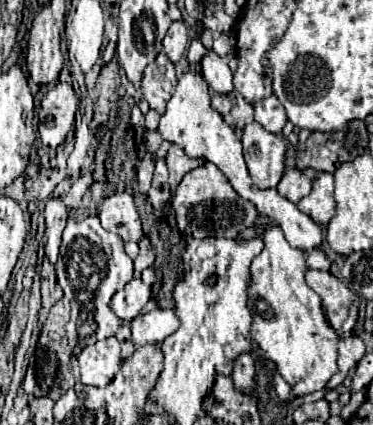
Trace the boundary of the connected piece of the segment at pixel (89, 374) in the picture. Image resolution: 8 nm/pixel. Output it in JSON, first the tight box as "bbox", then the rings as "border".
{"bbox":[77,337,121,387],"border":[[[107,337],[87,345],[77,361],[81,367],[81,383],[105,387],[121,367],[121,345],[115,337]]]}

